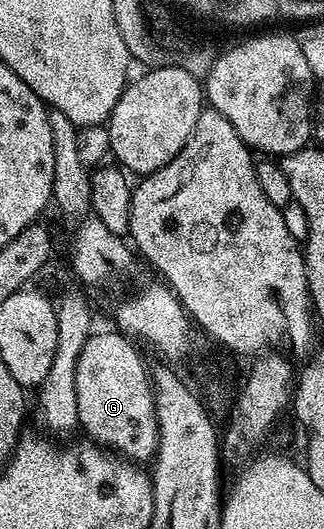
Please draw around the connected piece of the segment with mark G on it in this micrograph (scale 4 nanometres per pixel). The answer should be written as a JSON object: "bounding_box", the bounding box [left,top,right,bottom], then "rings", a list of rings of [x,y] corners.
{"bounding_box":[75,330,159,461],"rings":[[[96,330],[91,334],[77,361],[75,380],[79,427],[92,443],[100,444],[132,461],[151,461],[159,444],[151,371],[143,364],[135,348],[138,346],[118,330],[110,330]]]}

